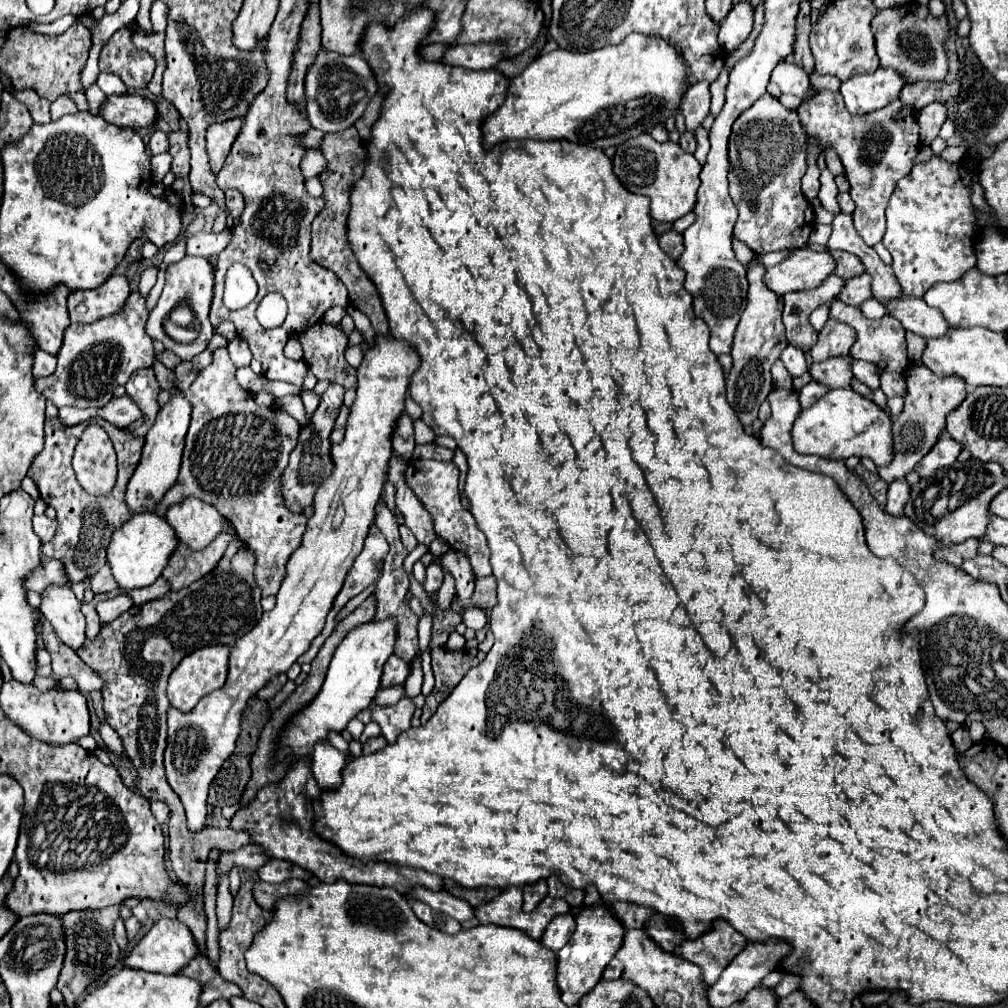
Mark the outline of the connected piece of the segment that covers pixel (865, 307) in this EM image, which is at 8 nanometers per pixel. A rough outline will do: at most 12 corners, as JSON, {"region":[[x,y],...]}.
{"region":[[875,298],[861,304],[865,318],[881,318],[883,304]]}

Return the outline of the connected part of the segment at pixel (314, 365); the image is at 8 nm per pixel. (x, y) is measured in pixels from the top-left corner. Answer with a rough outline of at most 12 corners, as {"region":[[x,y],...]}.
{"region":[[317,322],[299,334],[305,364],[319,380],[357,388],[343,356],[341,324]]}

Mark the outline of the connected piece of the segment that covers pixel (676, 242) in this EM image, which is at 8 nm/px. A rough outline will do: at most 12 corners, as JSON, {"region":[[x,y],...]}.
{"region":[[671,228],[659,236],[667,256],[679,260],[683,236]]}

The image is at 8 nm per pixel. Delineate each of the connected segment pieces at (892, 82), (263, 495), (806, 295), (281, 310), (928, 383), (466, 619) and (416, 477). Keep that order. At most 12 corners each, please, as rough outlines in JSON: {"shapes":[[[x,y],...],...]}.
{"shapes":[[[897,70],[857,74],[839,92],[851,114],[885,108],[907,84]],[[225,348],[185,390],[179,480],[257,556],[275,596],[303,514],[281,474],[299,424],[259,408]],[[831,274],[817,288],[791,292],[783,324],[787,340],[811,350],[809,314],[839,296],[845,280]],[[267,294],[257,308],[265,328],[281,326],[287,316],[285,298]],[[911,364],[885,482],[905,478],[967,396],[957,376]],[[471,606],[463,612],[467,628],[481,630],[487,616],[481,608]],[[411,460],[407,486],[435,534],[491,576],[489,546],[459,500],[453,462]]]}

